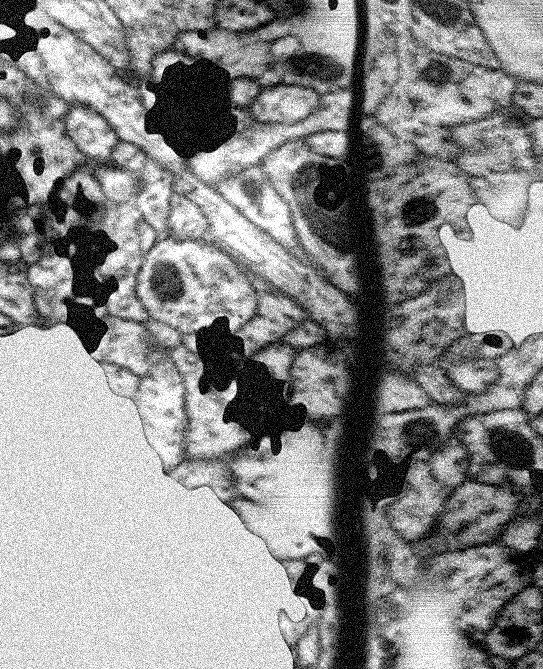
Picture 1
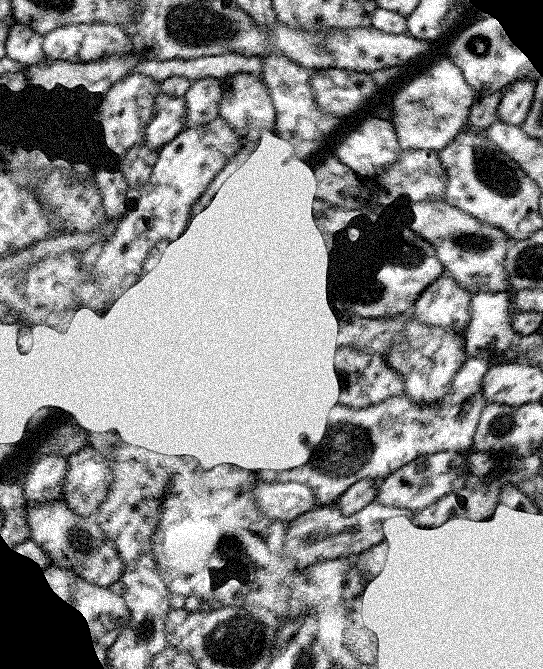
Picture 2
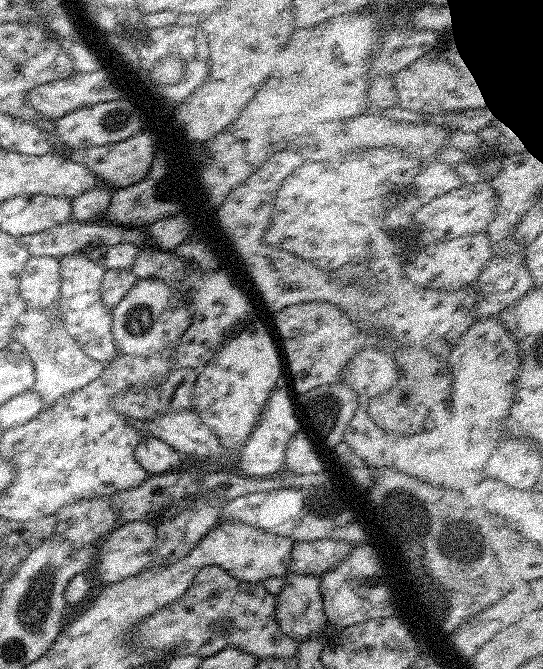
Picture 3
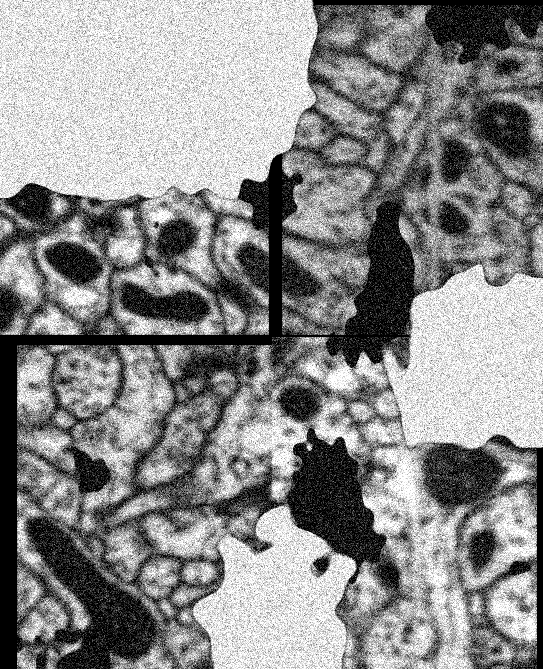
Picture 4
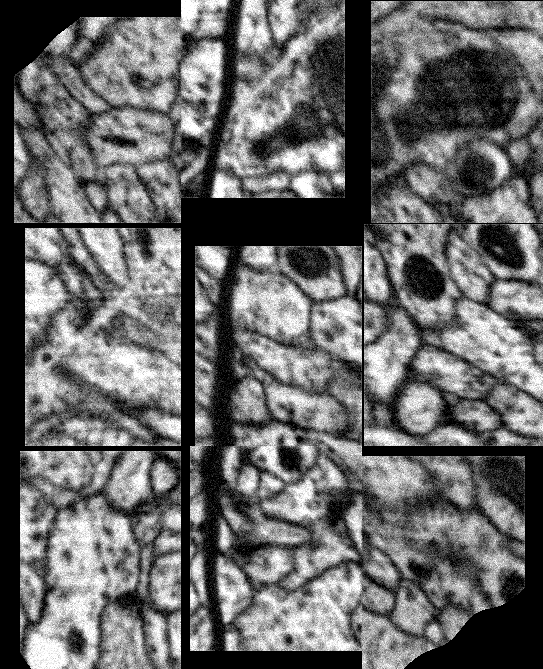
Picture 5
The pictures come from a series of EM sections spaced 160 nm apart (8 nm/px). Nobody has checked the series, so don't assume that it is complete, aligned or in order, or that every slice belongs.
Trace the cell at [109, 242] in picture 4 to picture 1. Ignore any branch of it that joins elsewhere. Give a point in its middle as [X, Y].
[186, 222]

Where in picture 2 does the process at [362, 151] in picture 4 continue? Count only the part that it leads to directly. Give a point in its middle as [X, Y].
[354, 498]

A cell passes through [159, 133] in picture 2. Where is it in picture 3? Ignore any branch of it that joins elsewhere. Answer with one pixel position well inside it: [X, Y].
[370, 584]

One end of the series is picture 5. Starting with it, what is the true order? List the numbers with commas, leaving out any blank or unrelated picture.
5, 3, 1, 2, 4

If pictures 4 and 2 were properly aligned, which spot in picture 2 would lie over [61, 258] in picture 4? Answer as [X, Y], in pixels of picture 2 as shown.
[489, 238]

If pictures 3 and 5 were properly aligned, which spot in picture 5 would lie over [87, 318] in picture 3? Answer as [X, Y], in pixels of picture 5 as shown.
[313, 505]

